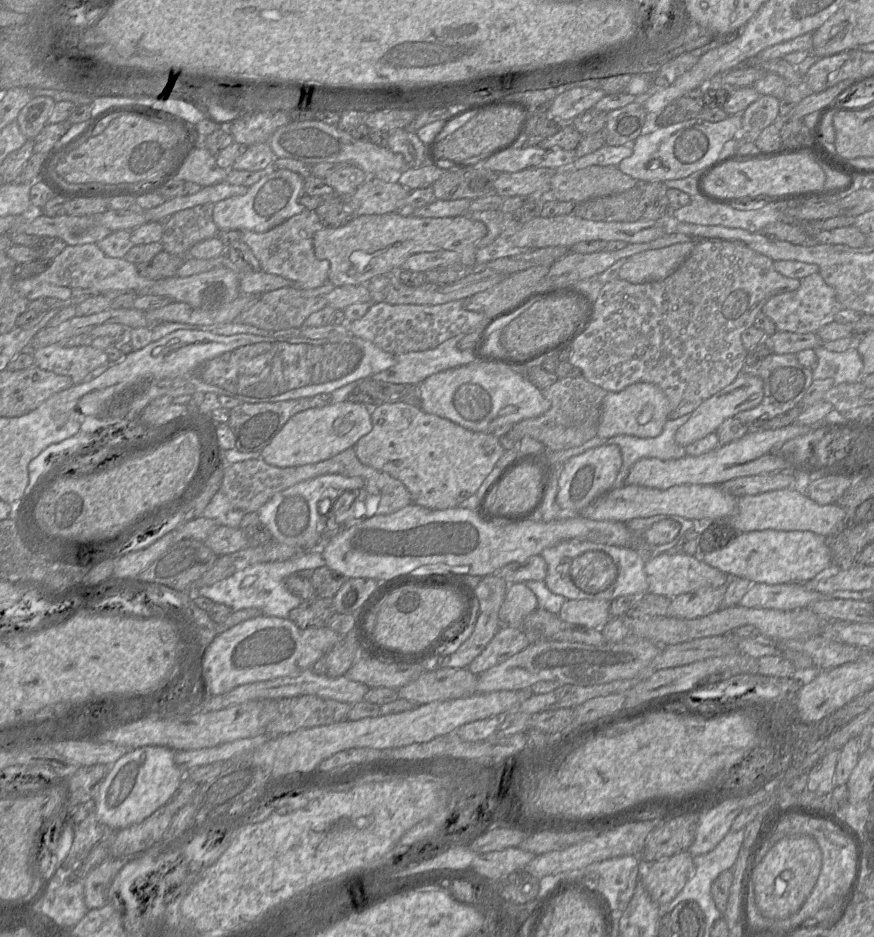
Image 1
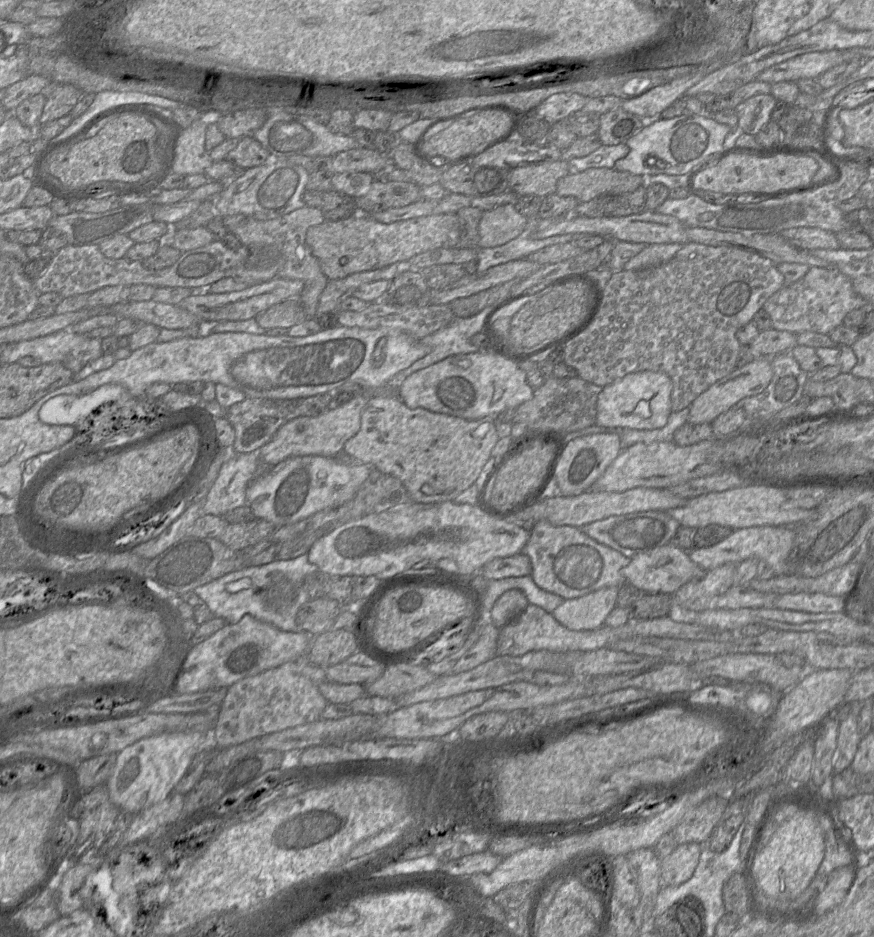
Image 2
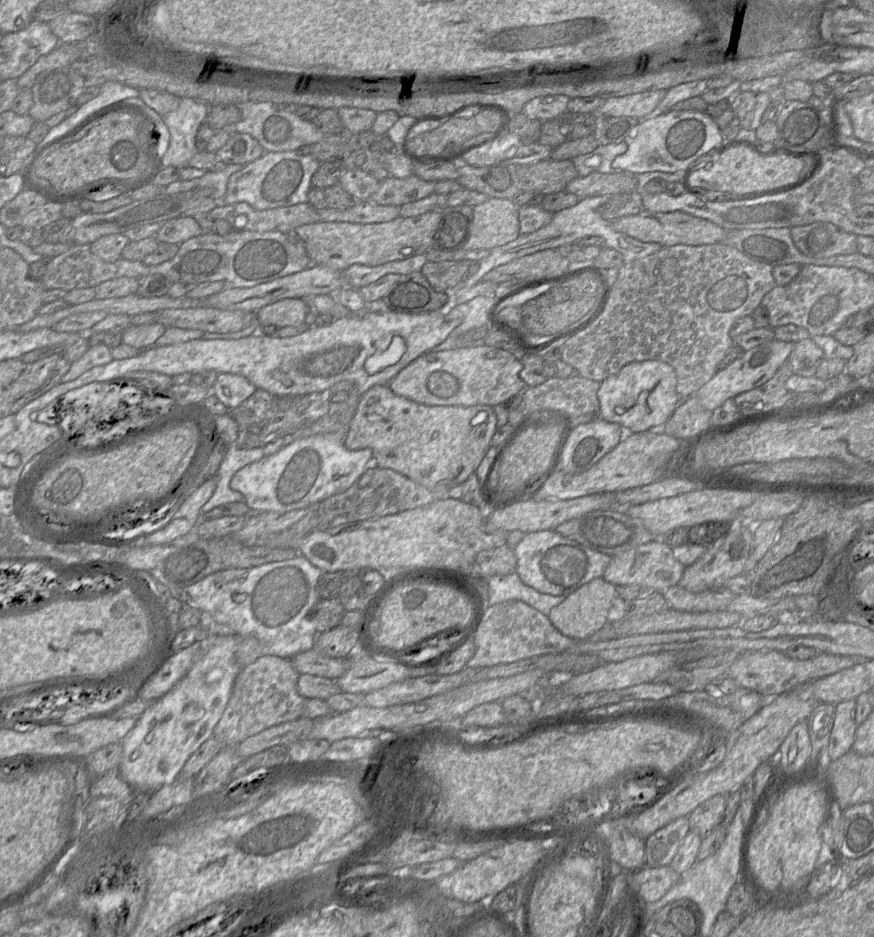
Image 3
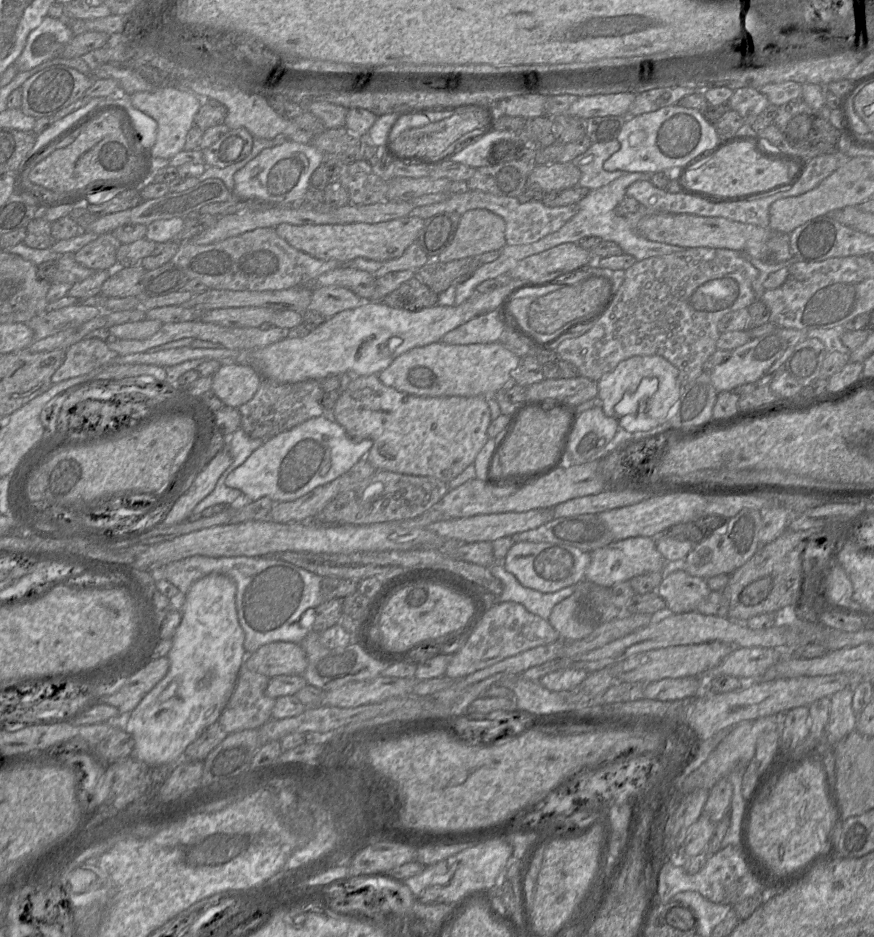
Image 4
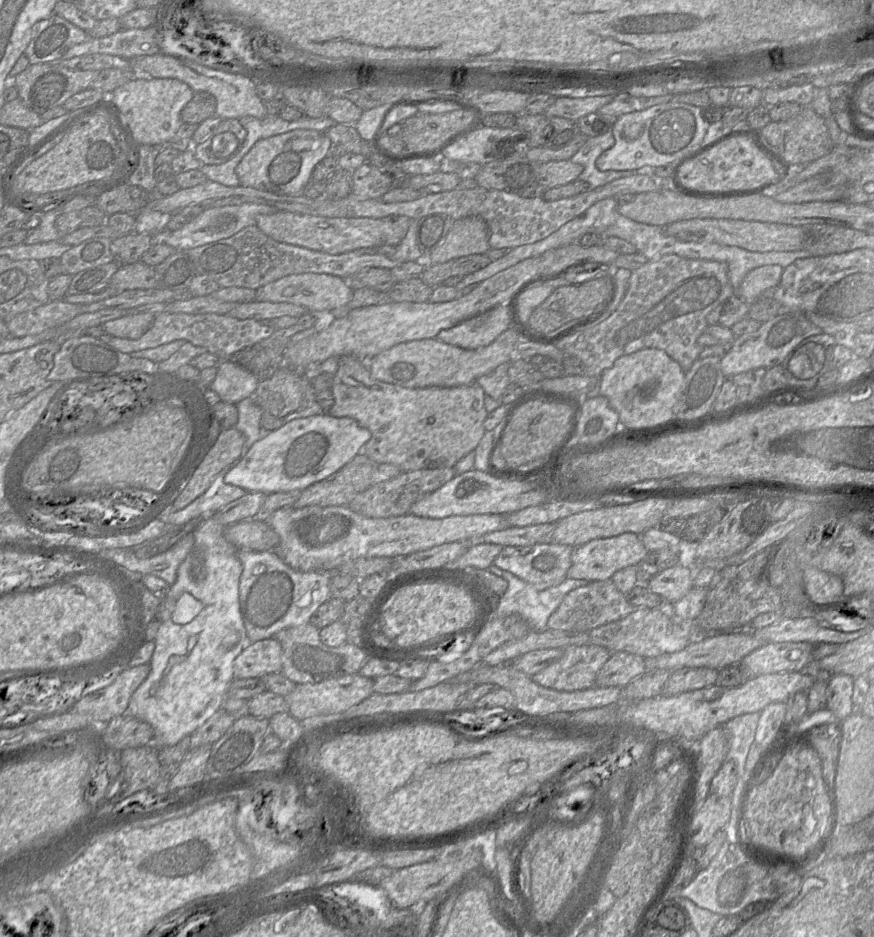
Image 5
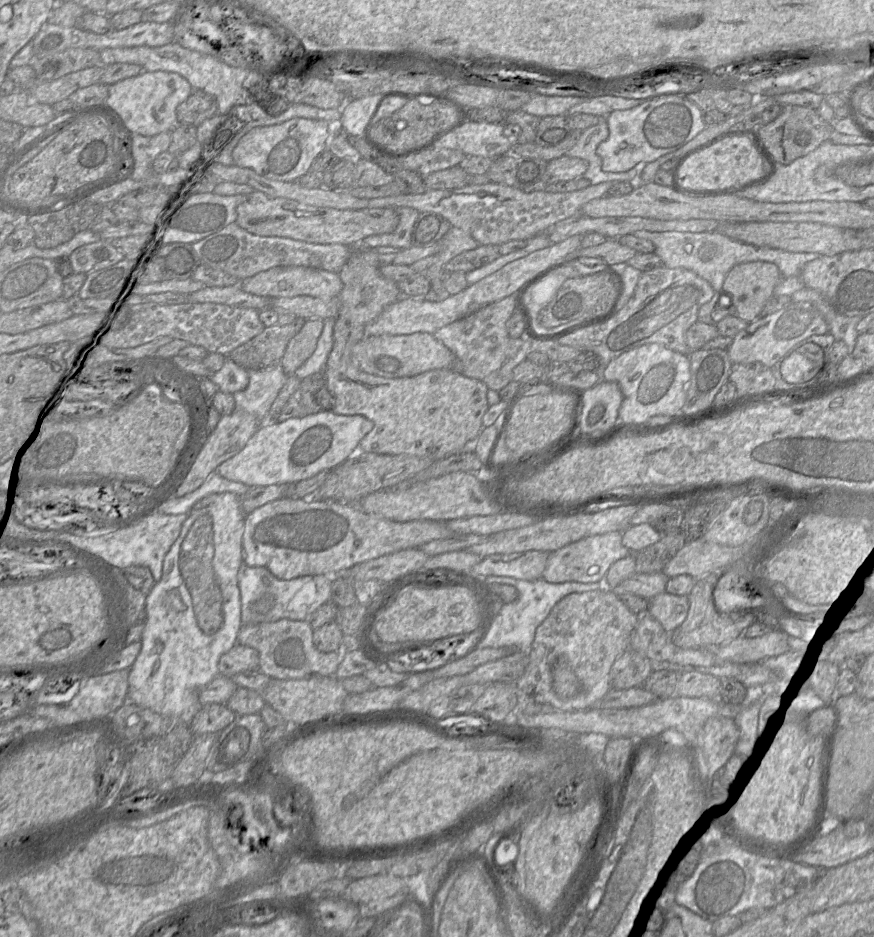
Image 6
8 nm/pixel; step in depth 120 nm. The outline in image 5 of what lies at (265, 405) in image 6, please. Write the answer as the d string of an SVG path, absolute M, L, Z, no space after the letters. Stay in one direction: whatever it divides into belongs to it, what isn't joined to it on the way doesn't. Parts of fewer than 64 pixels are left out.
M247 397L236 404L238 421L235 428L245 437L240 459L246 455L251 446L263 435L261 428L261 408L255 402L255 397Z

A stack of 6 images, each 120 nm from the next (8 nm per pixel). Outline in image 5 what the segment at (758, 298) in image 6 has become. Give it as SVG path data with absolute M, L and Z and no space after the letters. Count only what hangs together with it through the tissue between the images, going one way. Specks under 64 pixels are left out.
M764 265L750 270L744 276L736 293L751 305L763 291L779 284L783 269L780 265Z

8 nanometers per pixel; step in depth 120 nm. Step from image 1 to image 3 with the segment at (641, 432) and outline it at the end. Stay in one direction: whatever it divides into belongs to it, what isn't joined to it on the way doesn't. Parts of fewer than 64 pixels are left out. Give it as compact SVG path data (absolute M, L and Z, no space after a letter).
M645 360L626 364L621 370L605 378L597 392L598 416L629 428L633 433L665 424L680 405L676 391L677 378L674 368L663 361Z

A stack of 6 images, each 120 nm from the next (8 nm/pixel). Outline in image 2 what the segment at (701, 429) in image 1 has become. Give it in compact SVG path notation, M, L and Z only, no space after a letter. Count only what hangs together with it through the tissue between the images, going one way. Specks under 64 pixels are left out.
M760 356L742 367L737 367L730 374L712 384L691 403L688 422L691 424L711 424L721 413L729 410L741 399L757 395L765 390L773 376L770 358Z

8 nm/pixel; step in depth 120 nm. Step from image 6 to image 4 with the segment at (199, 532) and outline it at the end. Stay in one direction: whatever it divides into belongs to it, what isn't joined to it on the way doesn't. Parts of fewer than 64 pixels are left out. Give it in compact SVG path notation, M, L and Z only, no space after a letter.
M210 574L192 584L181 603L182 620L168 654L170 668L166 676L140 701L130 714L121 715L121 727L134 739L132 757L149 767L176 764L185 749L211 724L218 721L226 707L246 658L245 632L236 609L236 583L223 574Z

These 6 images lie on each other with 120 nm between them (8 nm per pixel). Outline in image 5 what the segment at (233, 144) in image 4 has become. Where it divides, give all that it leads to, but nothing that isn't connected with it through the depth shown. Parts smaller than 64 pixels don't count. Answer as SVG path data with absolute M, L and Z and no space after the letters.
M222 119L216 130L204 142L193 144L192 153L202 164L222 164L240 151L245 138L246 130L239 119Z

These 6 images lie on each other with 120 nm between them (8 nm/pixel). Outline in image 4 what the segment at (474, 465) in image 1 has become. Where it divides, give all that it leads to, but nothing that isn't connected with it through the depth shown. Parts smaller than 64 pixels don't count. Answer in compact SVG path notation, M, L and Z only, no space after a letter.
M377 374L353 376L347 388L340 393L335 406L331 411L331 417L343 427L347 436L354 442L359 442L363 439L371 439L373 441L373 445L365 455L365 458L376 469L376 471L390 471L406 475L429 476L442 480L446 483L458 476L467 466L474 462L477 454L489 439L487 435L487 428L491 422L490 409L486 403L486 396L416 396L384 385L379 380Z

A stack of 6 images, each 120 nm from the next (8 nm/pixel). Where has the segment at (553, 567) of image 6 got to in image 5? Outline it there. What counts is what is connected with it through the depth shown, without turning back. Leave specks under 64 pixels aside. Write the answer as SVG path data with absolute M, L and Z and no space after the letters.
M626 532L609 538L594 539L573 547L567 578L584 579L589 582L611 579L618 570L628 566L636 566L648 553L649 551L643 545L640 535L635 533Z

